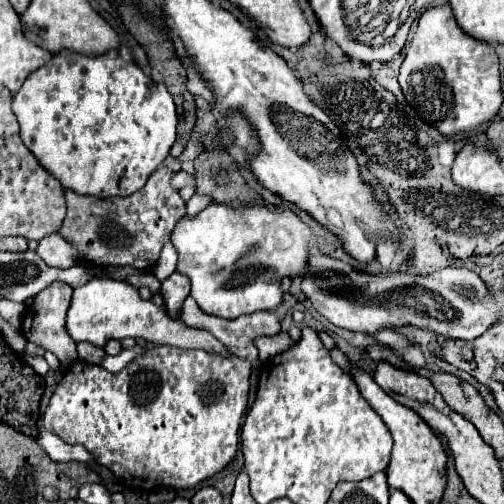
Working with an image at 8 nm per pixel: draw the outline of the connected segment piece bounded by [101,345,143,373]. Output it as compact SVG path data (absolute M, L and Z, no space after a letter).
M135 345L133 349L123 349L119 355L115 355L115 357L111 357L111 355L107 355L105 359L103 359L103 363L101 363L101 367L105 367L107 371L113 371L113 373L117 373L117 371L121 371L137 353L141 353L143 351L143 347L139 347L139 345Z

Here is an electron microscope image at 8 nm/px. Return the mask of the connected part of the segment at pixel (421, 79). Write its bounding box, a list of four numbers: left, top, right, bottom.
[399,5,503,137]

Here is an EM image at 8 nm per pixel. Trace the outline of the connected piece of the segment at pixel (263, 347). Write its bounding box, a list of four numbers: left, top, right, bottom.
[255,333,293,361]

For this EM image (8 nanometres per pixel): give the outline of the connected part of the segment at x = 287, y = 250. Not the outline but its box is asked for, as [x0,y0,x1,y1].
[171,203,327,319]

